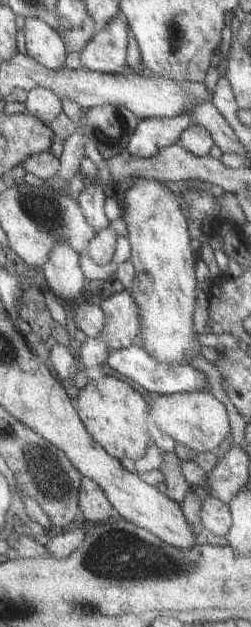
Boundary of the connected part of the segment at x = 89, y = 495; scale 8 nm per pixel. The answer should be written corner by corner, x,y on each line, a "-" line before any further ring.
83,477
79,487
80,517
89,525
104,522
112,516
112,504
90,478

